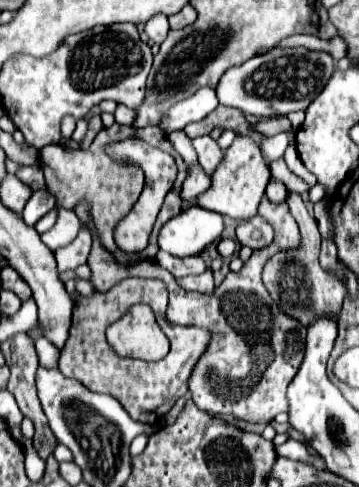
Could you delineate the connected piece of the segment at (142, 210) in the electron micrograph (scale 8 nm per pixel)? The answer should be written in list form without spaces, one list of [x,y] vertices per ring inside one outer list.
[[[128,138],[128,140],[122,142],[112,143],[107,146],[106,151],[114,160],[128,160],[132,164],[138,164],[144,170],[144,174],[146,174],[146,186],[144,186],[144,190],[142,190],[136,206],[116,226],[116,232],[114,232],[116,242],[118,242],[118,246],[122,250],[126,250],[126,252],[138,252],[138,250],[142,250],[148,244],[148,238],[150,238],[150,232],[154,228],[156,216],[158,216],[158,212],[162,208],[164,196],[168,194],[168,190],[172,188],[172,184],[176,180],[176,162],[174,162],[174,158],[168,152],[162,152],[158,148],[152,148],[152,146],[148,146],[140,138]]]

